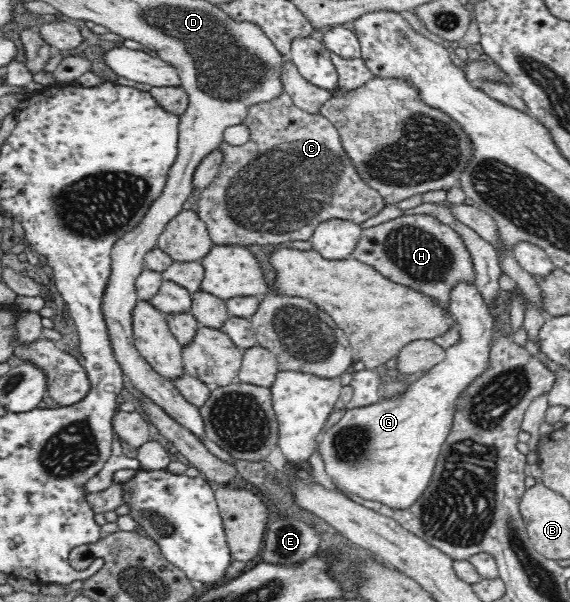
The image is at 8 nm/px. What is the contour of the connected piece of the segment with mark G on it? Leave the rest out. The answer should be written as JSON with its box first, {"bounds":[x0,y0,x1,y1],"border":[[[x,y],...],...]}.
{"bounds":[314,282,494,510],"border":[[[456,282],[448,304],[461,339],[445,349],[442,362],[415,380],[402,396],[347,409],[338,422],[317,434],[314,451],[320,454],[324,470],[337,486],[402,510],[412,506],[430,484],[440,448],[452,428],[456,400],[486,370],[493,338],[494,319],[474,282]]]}

